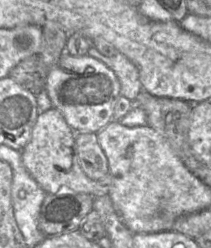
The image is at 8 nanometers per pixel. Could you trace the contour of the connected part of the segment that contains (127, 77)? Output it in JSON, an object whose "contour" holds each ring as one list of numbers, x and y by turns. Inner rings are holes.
{"contour":[[93,46,89,48,87,55,99,60,113,70,120,81,121,95,131,101,136,100,143,88,138,68,132,61,120,52,110,57,104,56]]}

